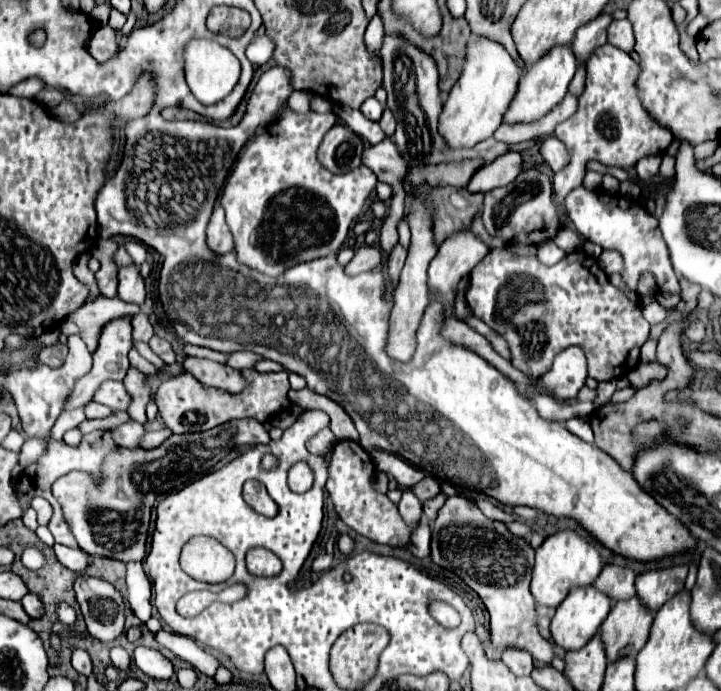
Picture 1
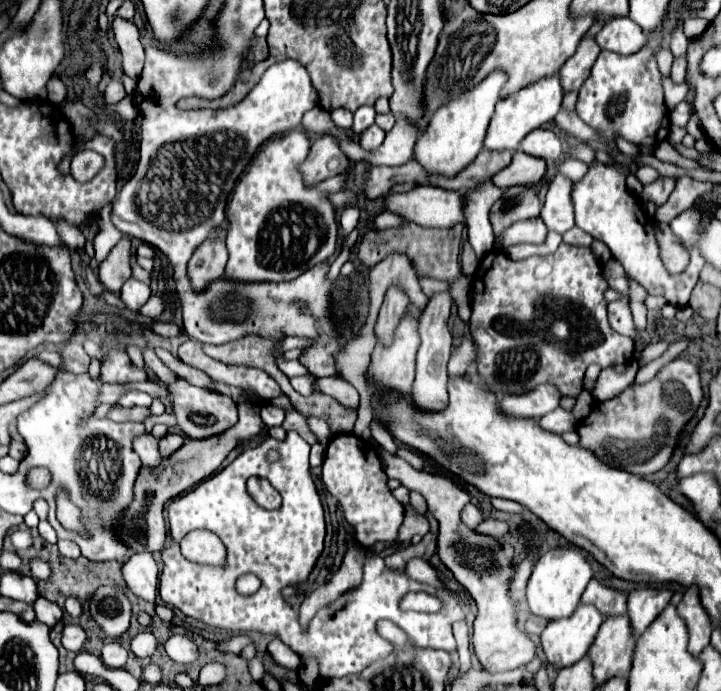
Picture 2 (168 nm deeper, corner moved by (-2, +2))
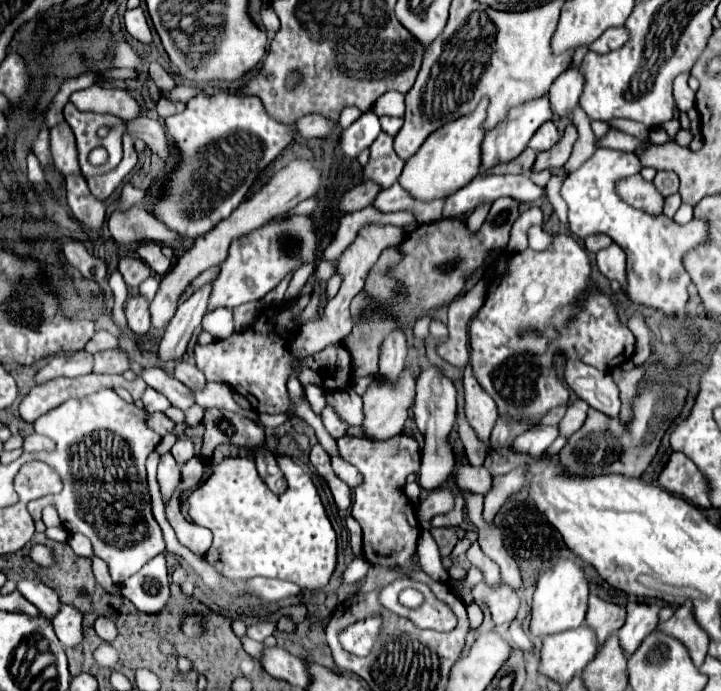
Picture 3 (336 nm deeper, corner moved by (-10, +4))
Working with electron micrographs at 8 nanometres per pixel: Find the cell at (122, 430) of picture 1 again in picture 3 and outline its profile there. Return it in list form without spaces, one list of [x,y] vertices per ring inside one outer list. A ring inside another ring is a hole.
[[[170,452],[160,456],[160,464],[158,464],[158,484],[160,484],[160,492],[164,502],[172,496],[172,492],[176,490],[180,480],[180,466],[174,460],[174,456]]]

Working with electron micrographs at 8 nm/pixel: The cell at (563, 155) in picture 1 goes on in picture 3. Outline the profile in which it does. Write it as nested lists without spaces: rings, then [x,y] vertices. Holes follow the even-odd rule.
[[[544,122],[544,126],[540,126],[540,130],[536,130],[536,134],[532,136],[532,142],[528,142],[528,146],[536,152],[542,152],[542,150],[550,150],[558,140],[560,140],[560,132],[558,132],[556,124]]]

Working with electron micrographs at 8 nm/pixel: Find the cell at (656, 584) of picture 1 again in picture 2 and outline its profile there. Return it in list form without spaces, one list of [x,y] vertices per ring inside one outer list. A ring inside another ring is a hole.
[[[646,586],[632,590],[628,594],[628,612],[626,612],[632,624],[632,632],[640,636],[650,626],[650,622],[666,608],[670,598],[672,598],[670,590],[652,590]]]

